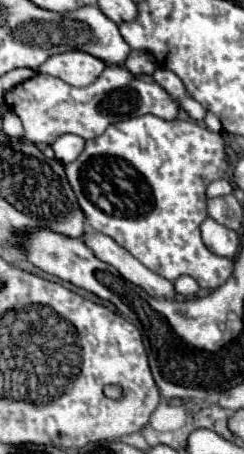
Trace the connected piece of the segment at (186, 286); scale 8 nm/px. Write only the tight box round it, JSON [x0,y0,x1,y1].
[177,277,199,295]

